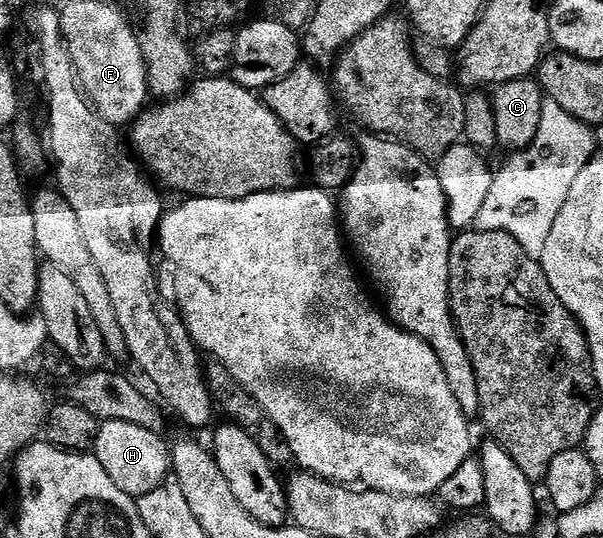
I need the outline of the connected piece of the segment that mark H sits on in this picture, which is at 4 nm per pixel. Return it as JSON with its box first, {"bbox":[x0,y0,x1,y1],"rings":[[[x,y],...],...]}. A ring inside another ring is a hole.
{"bbox":[95,420,171,496],"rings":[[[123,420],[101,422],[97,428],[95,453],[99,464],[107,468],[107,476],[111,476],[111,480],[115,480],[123,492],[140,496],[151,492],[151,488],[159,488],[159,484],[170,477],[171,446],[163,439],[161,434],[139,428],[139,424],[127,424]]]}

